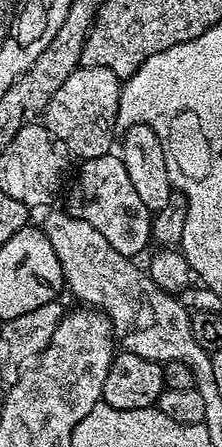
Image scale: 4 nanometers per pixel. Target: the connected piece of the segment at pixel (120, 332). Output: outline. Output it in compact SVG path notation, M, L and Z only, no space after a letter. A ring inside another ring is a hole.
M44 207L34 208L34 220L39 222L41 230L55 249L55 255L59 257L60 265L65 271L66 286L72 289L75 296L83 300L80 302L102 309L102 312L109 316L111 324L113 324L114 338L122 350L129 352L133 350L133 347L129 348L129 343L124 343L125 339L133 339L133 335L137 335L137 339L141 339L141 343L145 343L145 339L161 339L161 343L181 343L181 339L194 337L193 332L185 335L185 331L193 331L191 327L181 327L181 323L187 323L192 319L192 314L172 292L163 291L153 285L146 270L143 267L137 267L134 264L136 262L130 256L116 252L108 244L107 237L104 237L103 233L100 233L99 229L95 229L90 222L75 218L66 210L59 211L55 208L49 210Z

